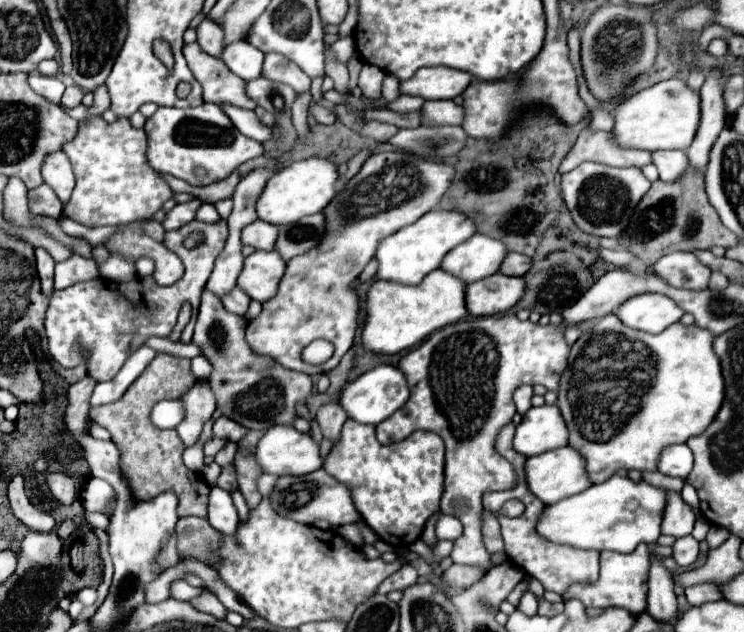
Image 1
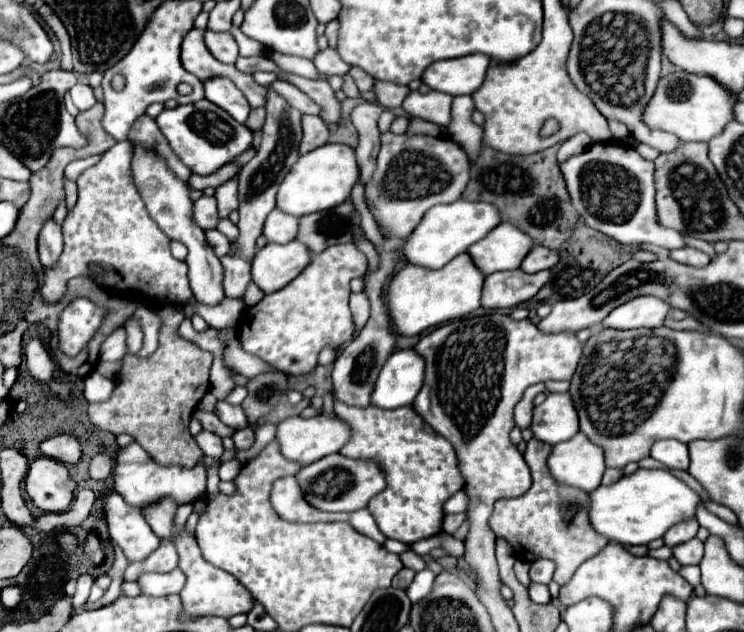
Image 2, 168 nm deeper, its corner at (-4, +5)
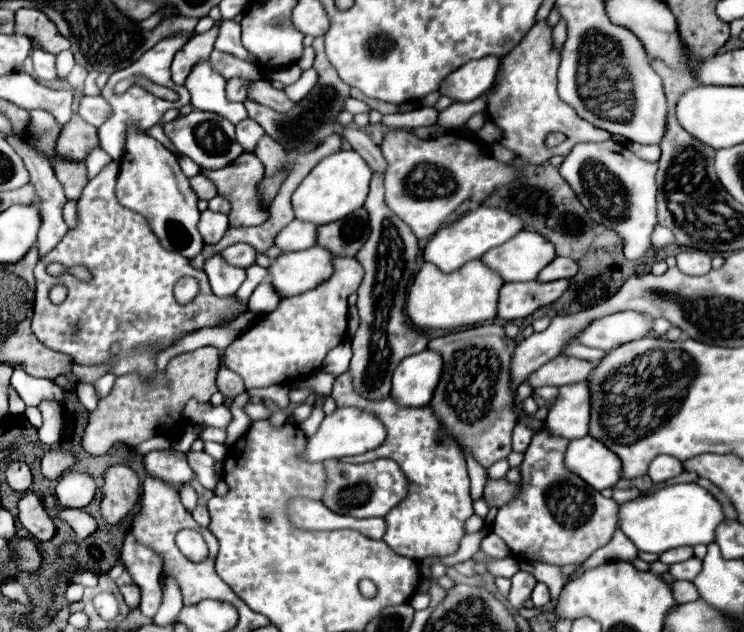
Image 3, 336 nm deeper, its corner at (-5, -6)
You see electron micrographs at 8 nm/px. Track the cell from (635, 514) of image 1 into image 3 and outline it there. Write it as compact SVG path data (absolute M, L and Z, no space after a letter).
M675 484L649 496L639 496L619 508L619 528L629 536L637 550L663 554L679 546L715 542L715 530L725 520L723 506L699 484Z

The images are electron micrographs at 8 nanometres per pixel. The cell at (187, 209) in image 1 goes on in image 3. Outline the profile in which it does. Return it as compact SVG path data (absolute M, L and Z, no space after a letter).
M213 210L201 212L199 234L201 234L205 244L217 244L223 238L227 228L229 228L229 220L227 220L225 214L219 214L219 212L213 212Z

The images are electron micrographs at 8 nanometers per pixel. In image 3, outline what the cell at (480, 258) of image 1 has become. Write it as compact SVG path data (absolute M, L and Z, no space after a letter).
M523 230L509 242L493 248L483 256L483 262L491 264L505 282L535 280L539 272L555 258L555 246L537 232Z

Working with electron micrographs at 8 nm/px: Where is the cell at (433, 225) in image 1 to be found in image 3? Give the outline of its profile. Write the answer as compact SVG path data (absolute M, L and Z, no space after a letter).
M481 204L475 210L469 210L465 216L461 216L453 224L443 226L425 246L425 260L433 262L443 272L455 272L465 262L481 258L487 250L501 246L503 242L507 242L521 230L523 230L523 220L519 216L513 216L503 208Z

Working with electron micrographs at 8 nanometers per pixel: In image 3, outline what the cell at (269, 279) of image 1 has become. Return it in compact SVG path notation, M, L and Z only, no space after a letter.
M319 244L299 252L285 252L273 260L269 274L271 282L283 292L283 296L303 294L331 278L333 256Z

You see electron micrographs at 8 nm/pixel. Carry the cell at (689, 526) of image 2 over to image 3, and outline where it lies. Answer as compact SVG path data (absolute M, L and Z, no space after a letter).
M675 548L675 550L669 550L669 552L665 552L663 556L659 556L659 560L671 566L671 564L689 560L691 556L693 556L693 548Z

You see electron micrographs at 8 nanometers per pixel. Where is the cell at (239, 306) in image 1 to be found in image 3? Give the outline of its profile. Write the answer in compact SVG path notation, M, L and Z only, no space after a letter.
M221 254L207 258L203 270L209 276L209 284L217 296L233 296L245 280L245 268L227 264Z

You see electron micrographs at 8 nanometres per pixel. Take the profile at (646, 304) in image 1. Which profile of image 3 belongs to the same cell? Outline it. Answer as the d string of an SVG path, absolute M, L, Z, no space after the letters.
M615 312L593 320L577 334L575 340L591 348L613 350L625 342L647 336L651 326L653 324L639 312Z

